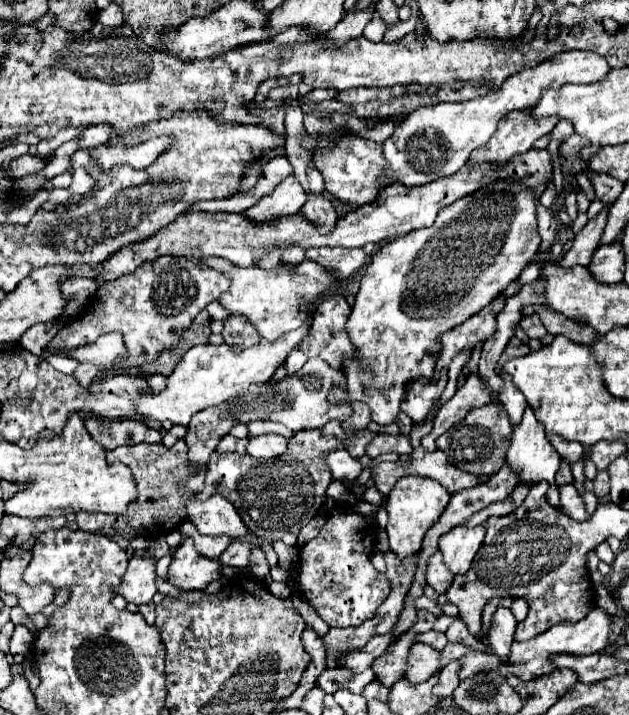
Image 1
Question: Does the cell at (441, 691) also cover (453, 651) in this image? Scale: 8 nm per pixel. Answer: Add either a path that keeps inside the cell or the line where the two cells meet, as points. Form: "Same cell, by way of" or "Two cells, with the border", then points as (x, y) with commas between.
Two cells, with the border (440, 670), (443, 670), (449, 663), (451, 663), (451, 661), (460, 660)

